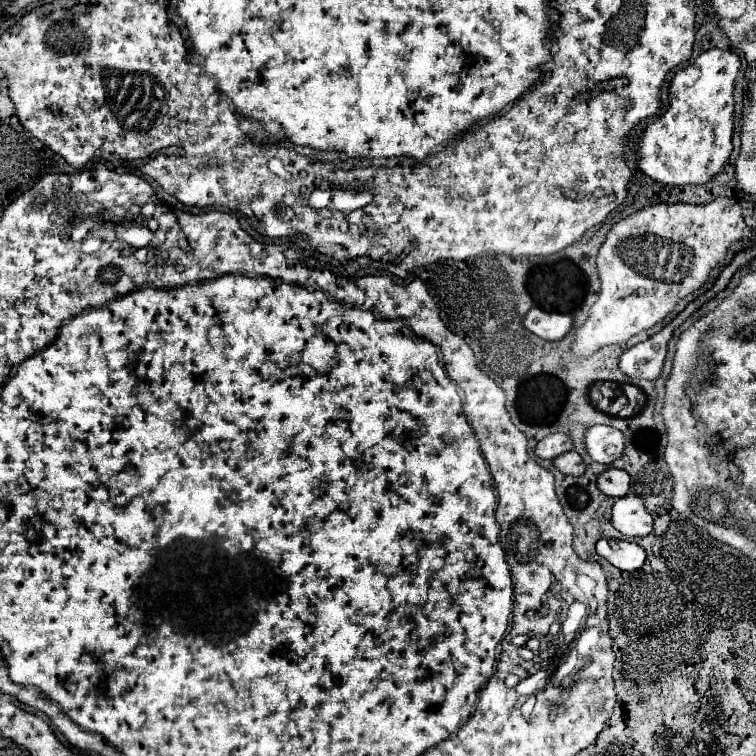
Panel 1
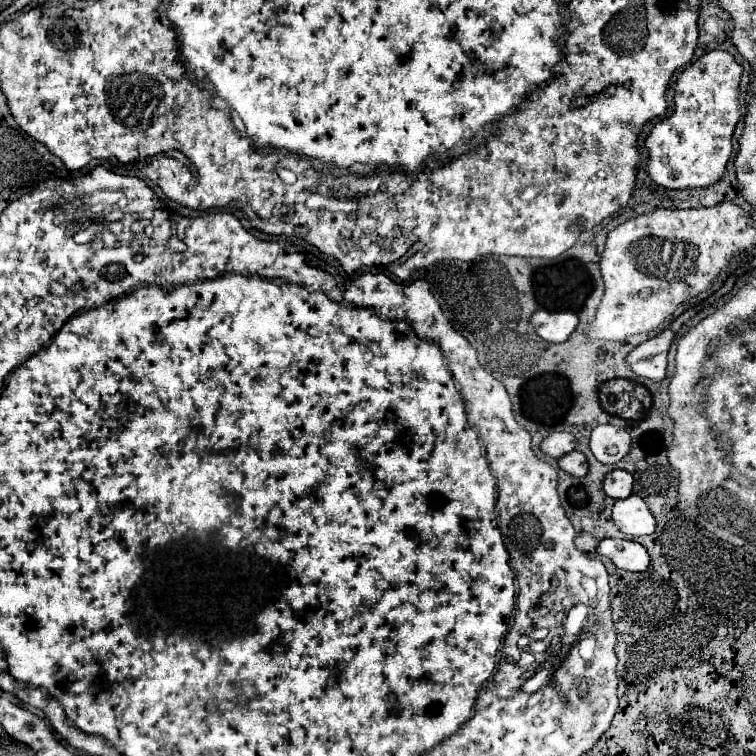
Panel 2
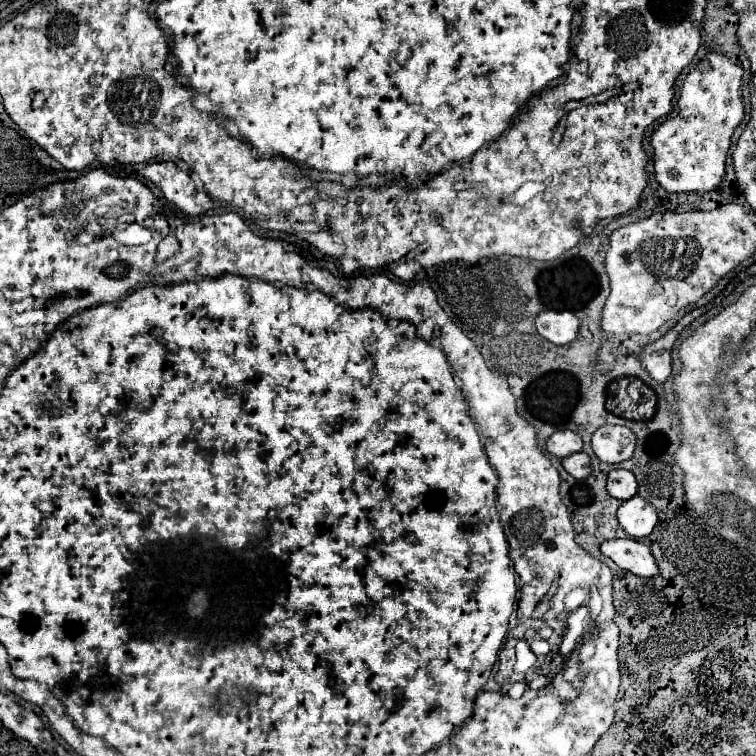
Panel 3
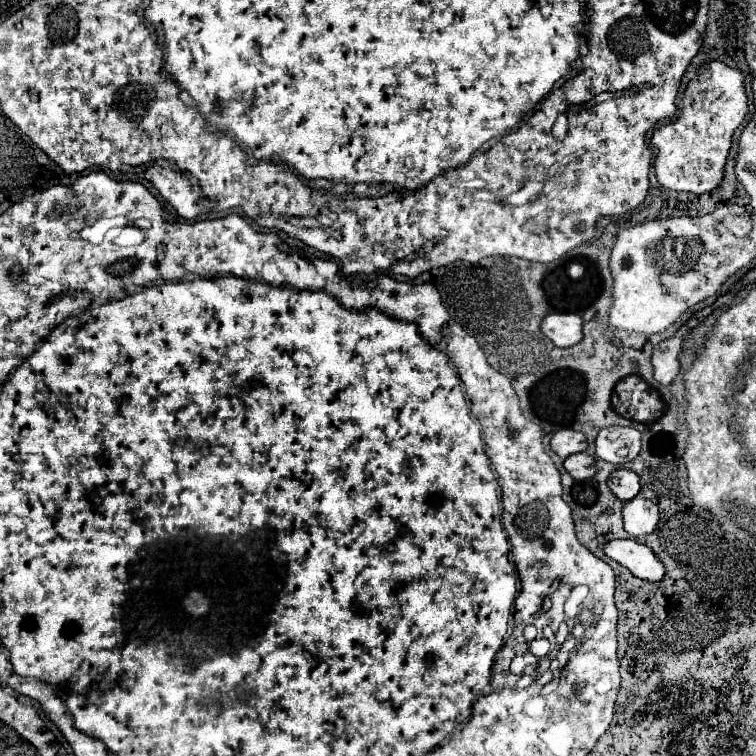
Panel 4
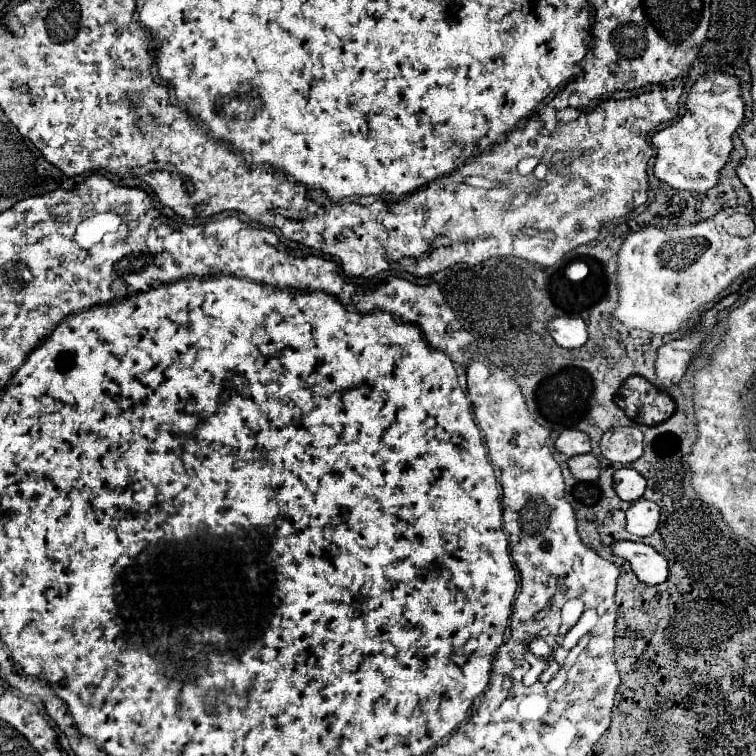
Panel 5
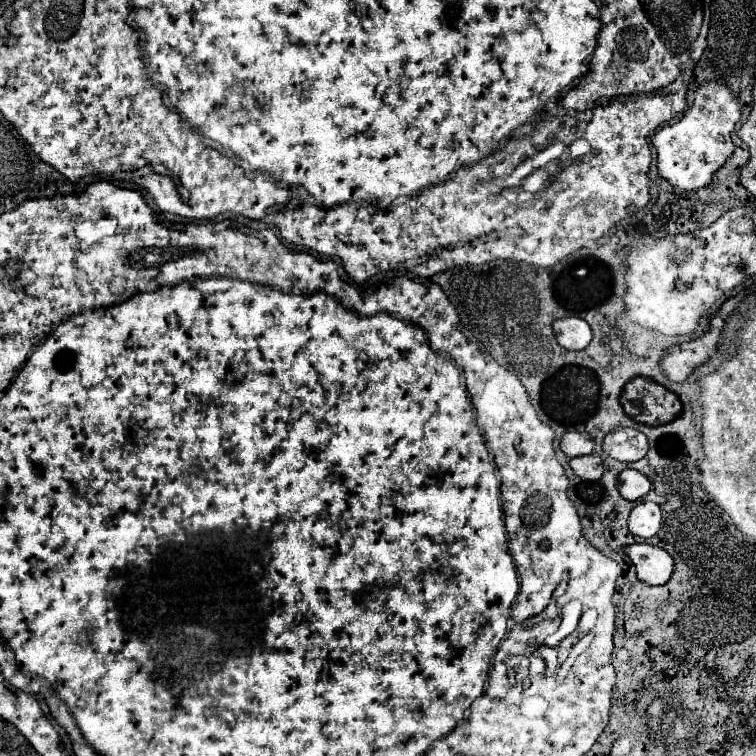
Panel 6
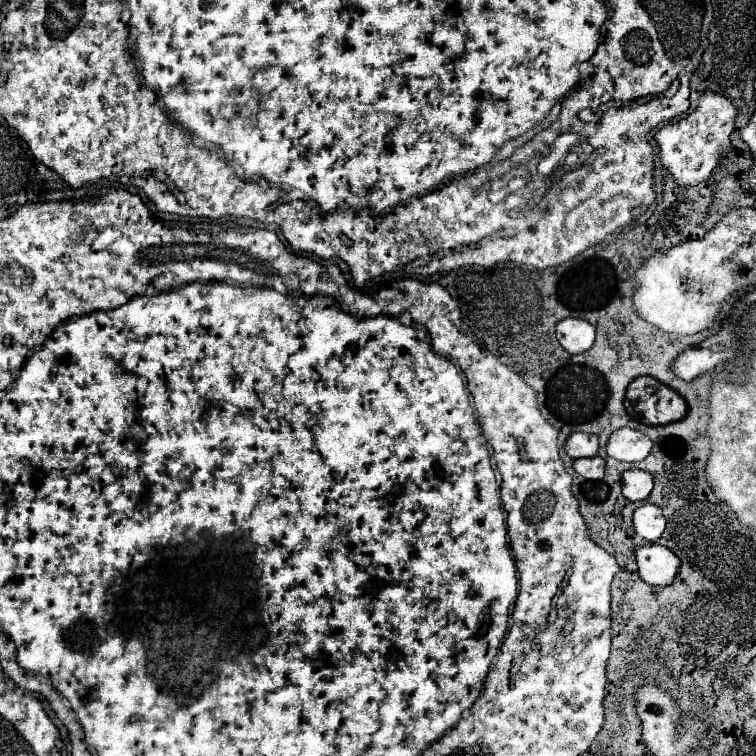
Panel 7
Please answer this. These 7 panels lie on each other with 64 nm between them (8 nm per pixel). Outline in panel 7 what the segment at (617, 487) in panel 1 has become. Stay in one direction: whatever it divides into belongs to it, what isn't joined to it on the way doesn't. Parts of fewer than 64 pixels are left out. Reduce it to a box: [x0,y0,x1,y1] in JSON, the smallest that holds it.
[622,470,654,502]

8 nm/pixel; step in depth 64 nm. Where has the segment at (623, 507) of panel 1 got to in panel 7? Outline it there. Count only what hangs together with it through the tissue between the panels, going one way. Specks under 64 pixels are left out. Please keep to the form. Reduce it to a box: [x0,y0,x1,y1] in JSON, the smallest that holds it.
[634,504,666,540]

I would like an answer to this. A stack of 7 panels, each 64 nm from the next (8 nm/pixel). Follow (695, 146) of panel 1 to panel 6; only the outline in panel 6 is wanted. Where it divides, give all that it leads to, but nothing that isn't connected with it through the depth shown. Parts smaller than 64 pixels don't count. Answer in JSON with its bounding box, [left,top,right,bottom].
[652,82,740,190]

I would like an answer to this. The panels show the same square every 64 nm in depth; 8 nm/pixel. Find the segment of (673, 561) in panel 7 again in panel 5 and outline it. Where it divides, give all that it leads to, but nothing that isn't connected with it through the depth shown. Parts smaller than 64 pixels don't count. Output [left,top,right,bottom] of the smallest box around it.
[612,542,668,584]

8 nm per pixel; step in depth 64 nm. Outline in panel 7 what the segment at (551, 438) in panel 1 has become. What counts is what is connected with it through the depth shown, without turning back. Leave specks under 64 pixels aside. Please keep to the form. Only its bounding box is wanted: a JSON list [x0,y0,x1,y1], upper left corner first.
[566,432,600,458]

